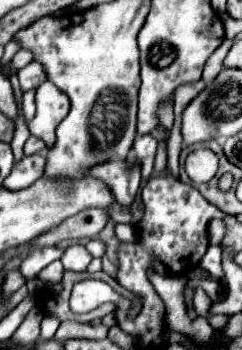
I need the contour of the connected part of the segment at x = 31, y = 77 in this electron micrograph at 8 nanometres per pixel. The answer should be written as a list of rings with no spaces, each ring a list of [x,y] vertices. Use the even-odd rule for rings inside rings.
[[[31,61],[27,67],[19,69],[17,75],[19,75],[19,83],[21,83],[23,91],[35,89],[47,79],[47,73],[43,73],[43,65],[39,65],[37,61]]]

